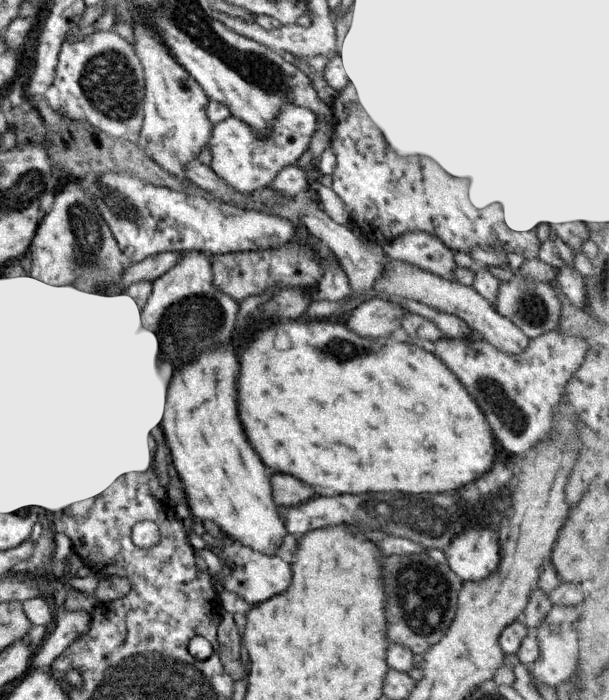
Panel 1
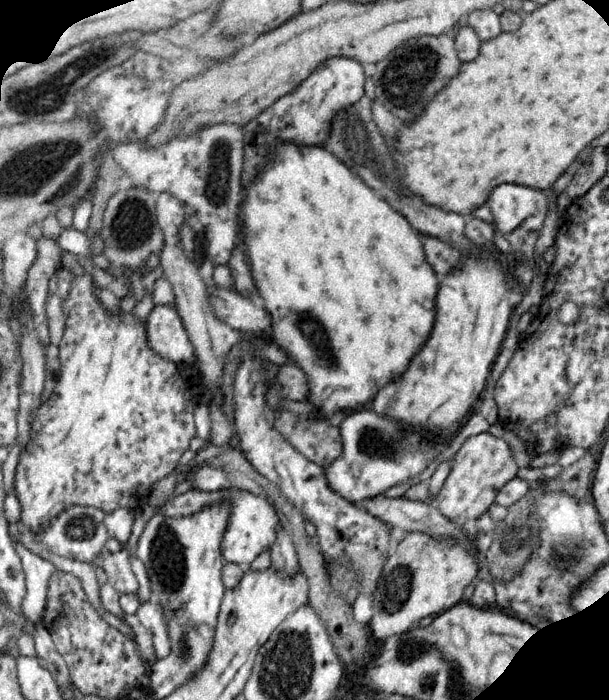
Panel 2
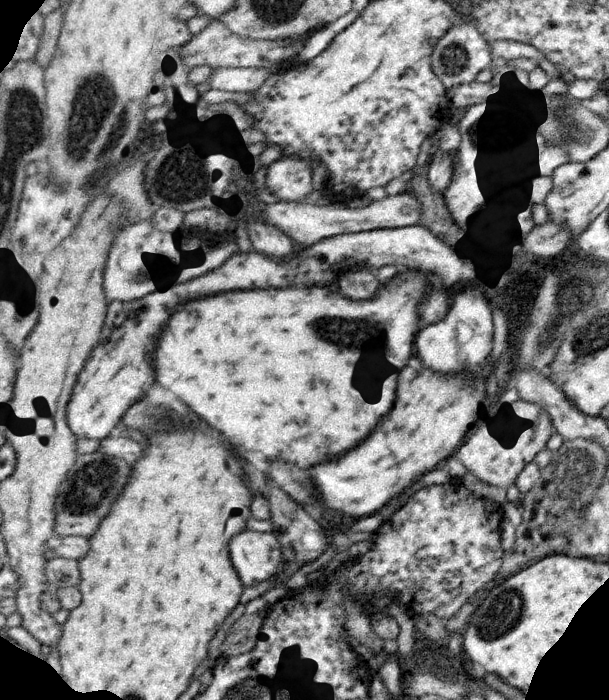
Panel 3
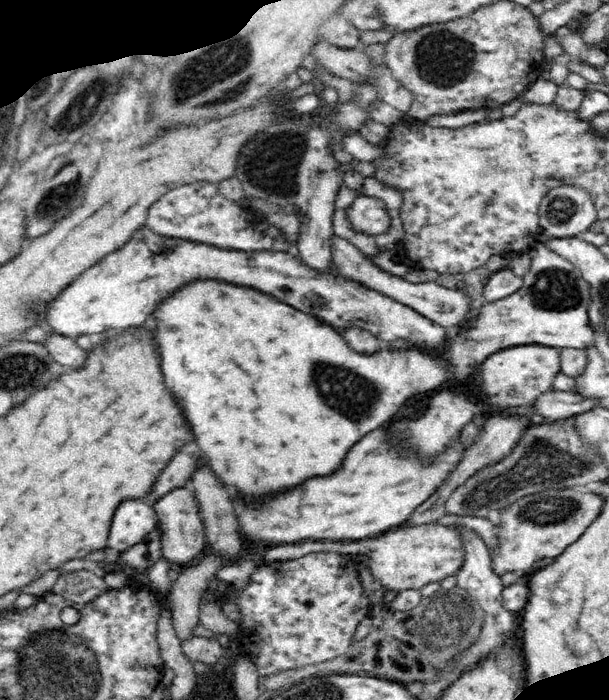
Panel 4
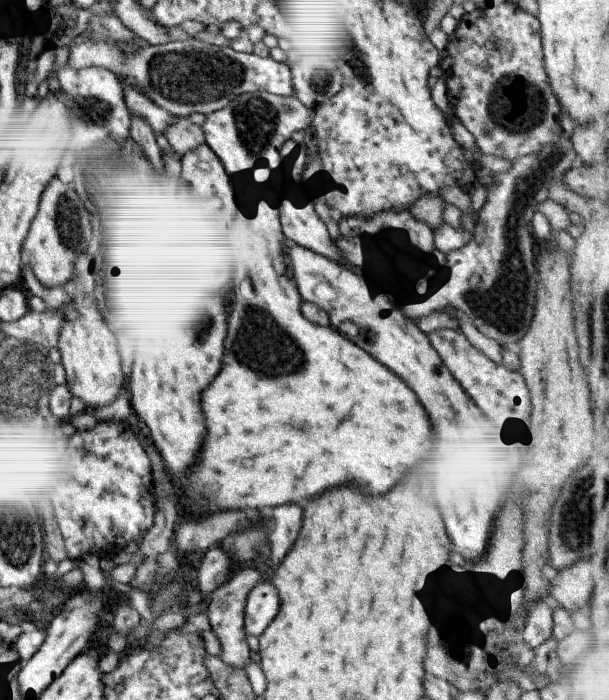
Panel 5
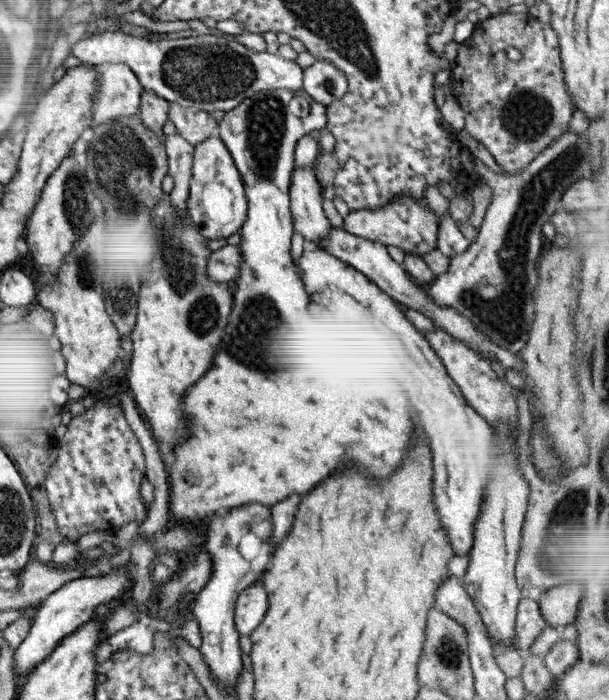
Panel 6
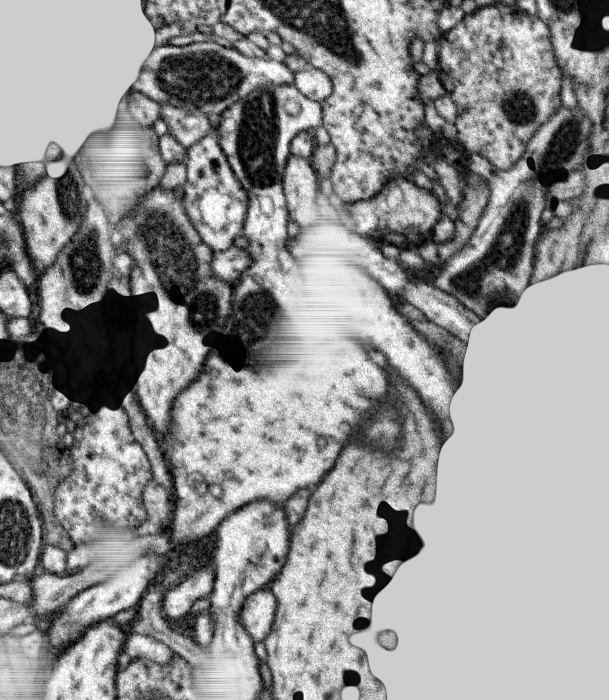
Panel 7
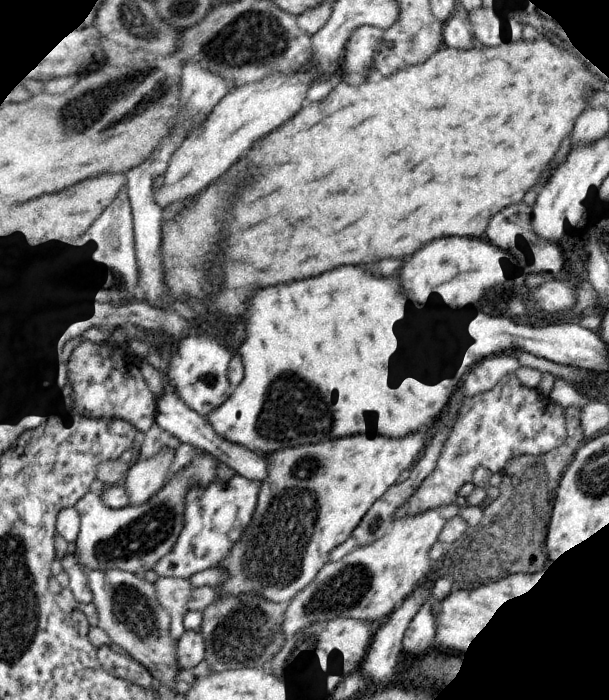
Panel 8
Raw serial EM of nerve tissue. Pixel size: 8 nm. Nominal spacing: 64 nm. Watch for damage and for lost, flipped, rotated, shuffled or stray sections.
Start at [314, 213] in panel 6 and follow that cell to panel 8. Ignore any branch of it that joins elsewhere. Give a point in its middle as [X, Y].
[143, 481]

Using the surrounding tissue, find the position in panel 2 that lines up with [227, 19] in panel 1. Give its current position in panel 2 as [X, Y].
[157, 637]

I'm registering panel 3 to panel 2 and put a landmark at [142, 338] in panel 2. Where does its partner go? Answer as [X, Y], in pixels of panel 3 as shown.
[286, 161]

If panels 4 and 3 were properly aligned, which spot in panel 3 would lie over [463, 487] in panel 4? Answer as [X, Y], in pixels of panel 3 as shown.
[516, 352]

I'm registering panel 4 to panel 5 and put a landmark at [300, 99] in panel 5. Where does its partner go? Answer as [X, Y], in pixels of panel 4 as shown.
[552, 243]

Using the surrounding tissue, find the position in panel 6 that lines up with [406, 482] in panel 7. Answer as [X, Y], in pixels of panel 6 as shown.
[400, 486]

